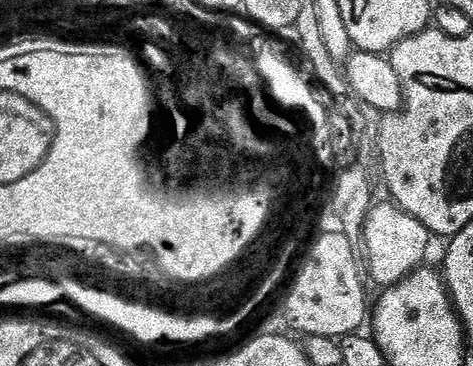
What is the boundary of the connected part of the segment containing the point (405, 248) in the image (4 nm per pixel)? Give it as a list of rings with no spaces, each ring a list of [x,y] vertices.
[[[378,201],[372,205],[369,215],[366,216],[363,237],[365,254],[363,250],[363,256],[364,259],[366,256],[369,260],[368,275],[370,272],[374,280],[378,282],[378,287],[388,288],[396,282],[402,282],[424,263],[421,261],[429,254],[431,235],[423,223],[415,220],[415,216],[411,216],[392,201],[384,201]]]

